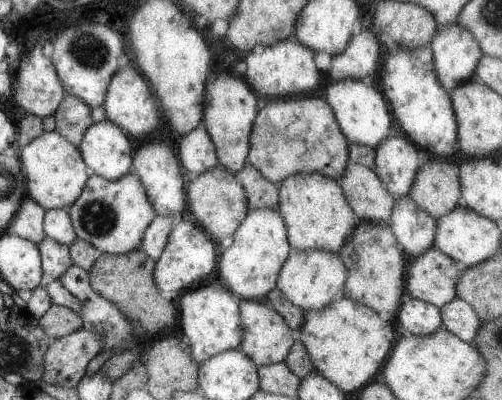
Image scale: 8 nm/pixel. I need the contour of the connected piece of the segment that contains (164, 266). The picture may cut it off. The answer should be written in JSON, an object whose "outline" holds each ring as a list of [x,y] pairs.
{"outline":[[[186,216],[169,233],[167,245],[165,245],[161,257],[158,257],[155,262],[154,280],[157,287],[161,291],[176,291],[177,293],[183,293],[183,291],[198,287],[199,283],[211,271],[215,271],[217,253],[215,253],[213,244],[214,240],[209,238],[191,217]]]}

